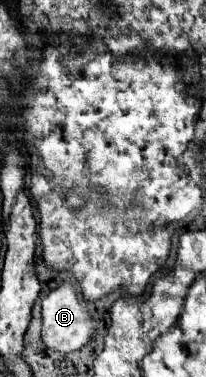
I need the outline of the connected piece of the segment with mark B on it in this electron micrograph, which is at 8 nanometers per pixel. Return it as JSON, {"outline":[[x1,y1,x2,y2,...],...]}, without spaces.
{"outline":[[62,284,42,298,42,320,44,320,42,342,48,348,64,352,64,354,80,350,84,344,88,344,90,336,96,330,92,314,86,310,86,304,78,300,78,294,76,294,72,284]]}

